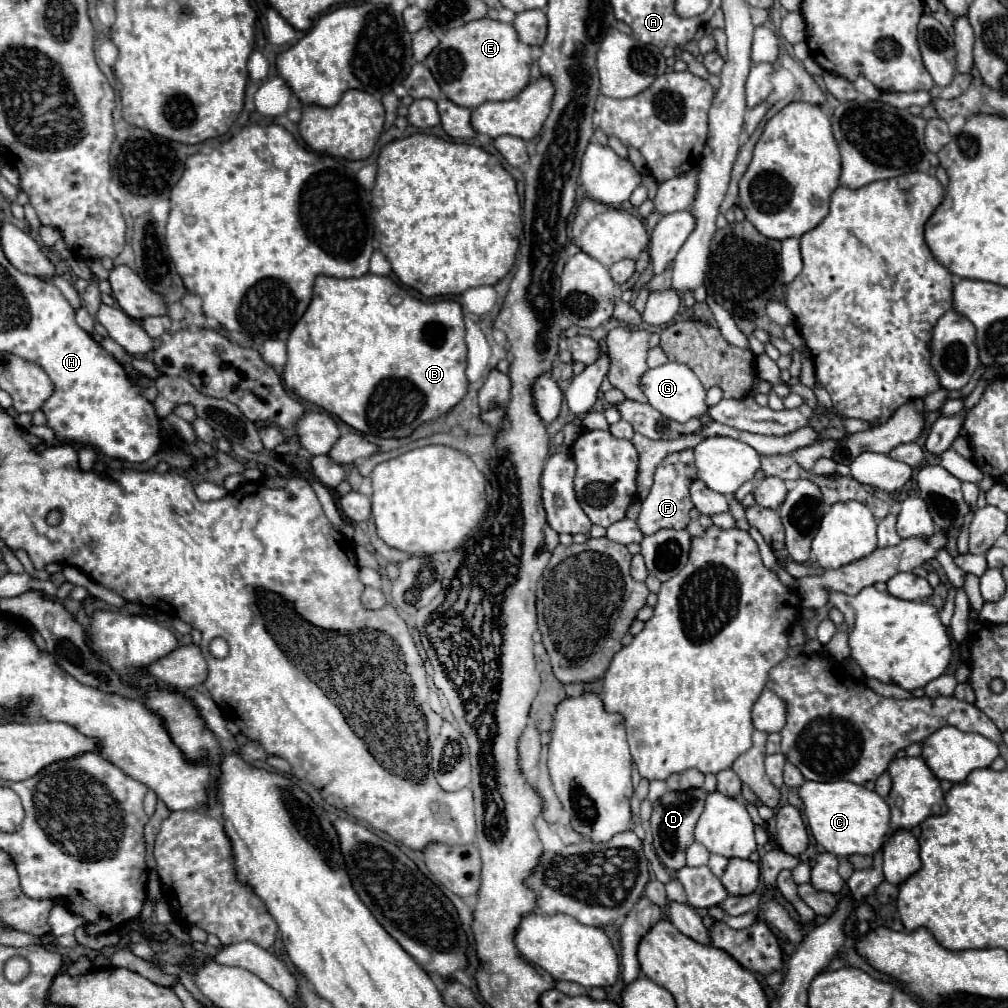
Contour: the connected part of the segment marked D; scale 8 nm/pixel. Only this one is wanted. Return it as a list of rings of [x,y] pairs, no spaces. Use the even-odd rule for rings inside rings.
[[[688,789],[688,791],[666,791],[658,803],[652,807],[650,815],[650,831],[652,831],[652,845],[656,855],[660,857],[662,865],[670,871],[678,871],[686,865],[684,855],[686,849],[694,843],[694,827],[702,815],[702,807],[706,803],[706,789]]]

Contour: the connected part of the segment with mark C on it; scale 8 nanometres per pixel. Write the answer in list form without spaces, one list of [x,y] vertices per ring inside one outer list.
[[[804,781],[802,787],[798,787],[798,795],[804,803],[804,813],[812,835],[826,851],[836,857],[850,857],[856,853],[874,855],[880,851],[886,833],[890,831],[890,807],[876,791],[850,781]]]

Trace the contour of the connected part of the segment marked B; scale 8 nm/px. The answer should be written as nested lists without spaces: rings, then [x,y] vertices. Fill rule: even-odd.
[[[366,273],[358,279],[318,275],[312,301],[288,337],[284,385],[298,397],[338,415],[350,427],[378,437],[406,437],[420,423],[448,413],[468,389],[464,317],[456,301],[424,303],[390,277]]]

